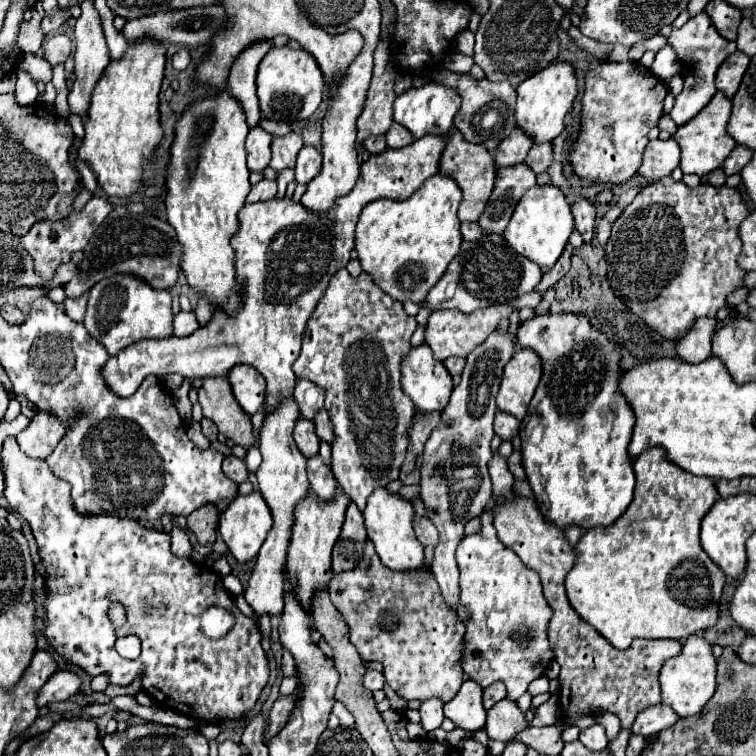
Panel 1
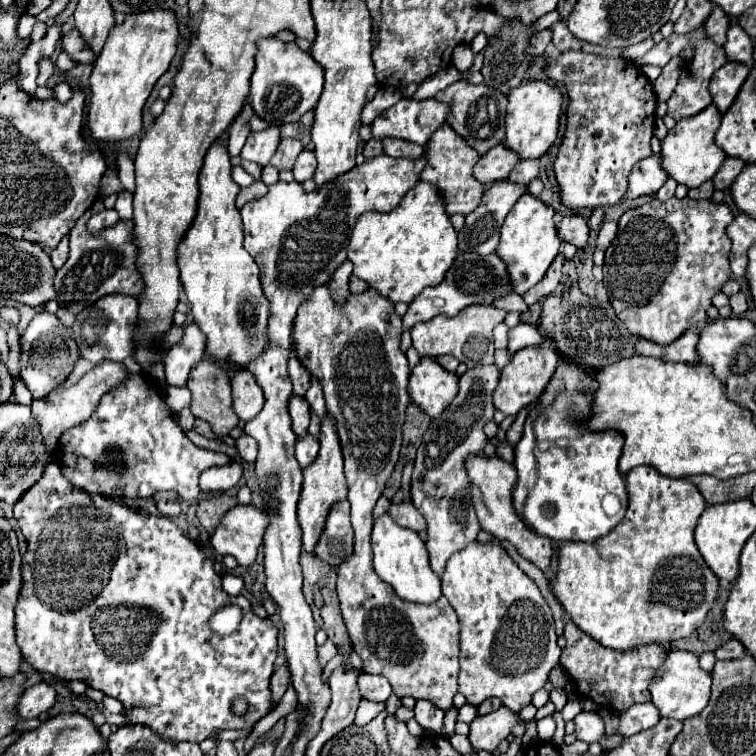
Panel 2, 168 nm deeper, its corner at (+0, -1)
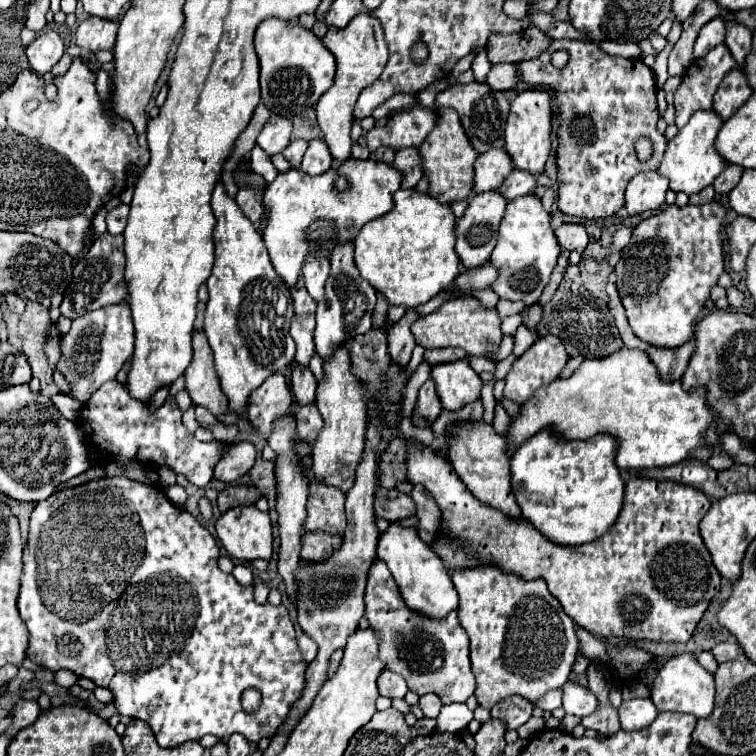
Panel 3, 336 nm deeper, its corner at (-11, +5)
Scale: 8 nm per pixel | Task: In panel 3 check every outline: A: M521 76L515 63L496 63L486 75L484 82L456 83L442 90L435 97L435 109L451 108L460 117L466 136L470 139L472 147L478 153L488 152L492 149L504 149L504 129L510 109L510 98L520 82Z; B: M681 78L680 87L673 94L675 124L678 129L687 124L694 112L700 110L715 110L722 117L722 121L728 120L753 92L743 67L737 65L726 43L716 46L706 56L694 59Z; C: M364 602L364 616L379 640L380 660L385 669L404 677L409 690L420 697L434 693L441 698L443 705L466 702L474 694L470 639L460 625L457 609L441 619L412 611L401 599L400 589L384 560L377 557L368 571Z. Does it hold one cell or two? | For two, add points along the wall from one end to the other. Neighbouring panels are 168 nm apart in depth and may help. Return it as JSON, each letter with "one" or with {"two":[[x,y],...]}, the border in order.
{"A":{"two":[[484,81],[493,89],[510,92]]},"B":{"two":[[738,66],[730,69],[718,84],[712,99],[713,109]]},"C":"one"}

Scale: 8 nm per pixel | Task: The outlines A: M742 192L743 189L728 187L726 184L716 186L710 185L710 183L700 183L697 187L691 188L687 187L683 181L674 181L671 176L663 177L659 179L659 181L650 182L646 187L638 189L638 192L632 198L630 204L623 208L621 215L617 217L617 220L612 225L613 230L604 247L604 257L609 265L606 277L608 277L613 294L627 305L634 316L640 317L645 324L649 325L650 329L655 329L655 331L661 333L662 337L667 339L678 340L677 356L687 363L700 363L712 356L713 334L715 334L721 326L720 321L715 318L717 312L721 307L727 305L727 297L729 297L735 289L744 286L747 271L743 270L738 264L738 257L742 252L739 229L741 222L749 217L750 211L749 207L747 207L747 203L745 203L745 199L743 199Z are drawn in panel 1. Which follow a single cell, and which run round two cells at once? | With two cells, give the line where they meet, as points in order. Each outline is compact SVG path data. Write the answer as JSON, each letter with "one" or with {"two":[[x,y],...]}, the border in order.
{"A":{"two":[[714,318],[711,316],[701,316],[688,331],[677,339]]}}

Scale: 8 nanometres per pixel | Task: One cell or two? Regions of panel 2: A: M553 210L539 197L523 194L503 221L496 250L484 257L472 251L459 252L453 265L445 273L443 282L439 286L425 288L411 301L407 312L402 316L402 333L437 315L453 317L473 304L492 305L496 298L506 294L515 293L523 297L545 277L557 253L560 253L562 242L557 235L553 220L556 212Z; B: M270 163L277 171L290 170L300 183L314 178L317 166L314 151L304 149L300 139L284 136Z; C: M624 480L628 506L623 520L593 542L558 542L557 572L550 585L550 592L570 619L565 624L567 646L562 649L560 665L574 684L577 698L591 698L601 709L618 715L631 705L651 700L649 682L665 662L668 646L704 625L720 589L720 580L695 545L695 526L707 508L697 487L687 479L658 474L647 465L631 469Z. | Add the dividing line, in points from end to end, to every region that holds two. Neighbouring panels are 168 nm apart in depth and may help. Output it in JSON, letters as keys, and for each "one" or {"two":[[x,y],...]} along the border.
{"A":{"two":[[495,251],[507,267],[507,276],[512,292]]},"B":{"two":[[304,149],[296,157],[291,170]]},"C":{"two":[[570,621],[603,645],[620,651],[648,643],[658,643],[667,646]]}}

